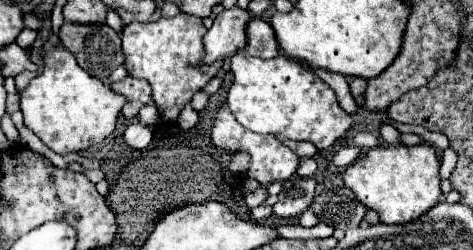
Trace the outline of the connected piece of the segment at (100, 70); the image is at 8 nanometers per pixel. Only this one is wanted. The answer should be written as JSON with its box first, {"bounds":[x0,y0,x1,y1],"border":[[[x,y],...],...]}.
{"bounds":[59,22,123,80],"border":[[[63,22],[59,38],[61,44],[77,58],[79,66],[95,78],[105,80],[123,64],[121,38],[107,24]]]}

